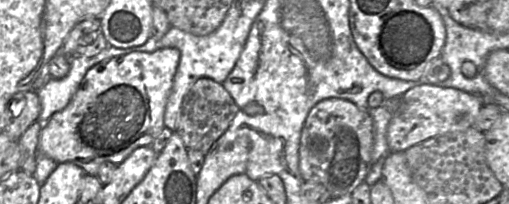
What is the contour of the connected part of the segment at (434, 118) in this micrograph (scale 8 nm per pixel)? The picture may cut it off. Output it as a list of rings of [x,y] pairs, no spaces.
[[[420,82],[400,97],[400,104],[388,124],[390,152],[406,151],[427,139],[472,127],[484,105],[479,95],[455,88]]]

